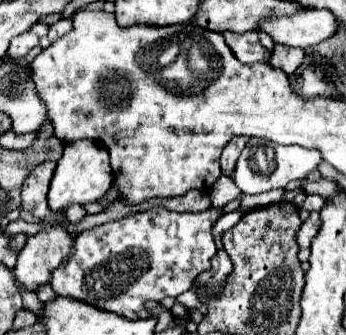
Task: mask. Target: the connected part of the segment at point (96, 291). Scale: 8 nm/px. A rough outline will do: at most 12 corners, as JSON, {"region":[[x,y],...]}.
{"region":[[222,208],[84,230],[52,288],[106,312],[192,288]]}

